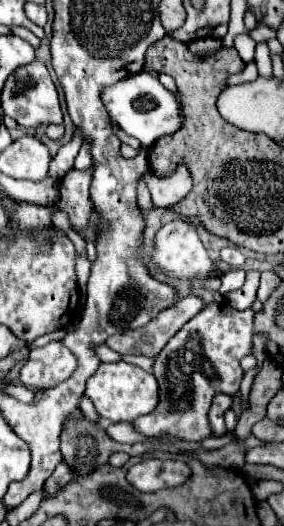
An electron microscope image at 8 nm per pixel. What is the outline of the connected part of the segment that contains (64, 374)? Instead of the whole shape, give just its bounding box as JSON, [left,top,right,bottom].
[20,341,78,389]

